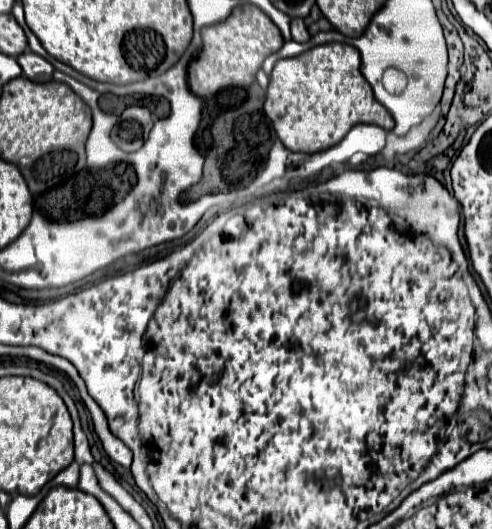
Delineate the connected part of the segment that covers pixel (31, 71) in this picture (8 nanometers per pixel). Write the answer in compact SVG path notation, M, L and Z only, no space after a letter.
M26 50L26 52L22 52L18 56L18 62L20 62L22 70L24 70L24 76L30 78L32 82L48 82L48 80L52 80L54 66L48 60L44 60L42 56Z

